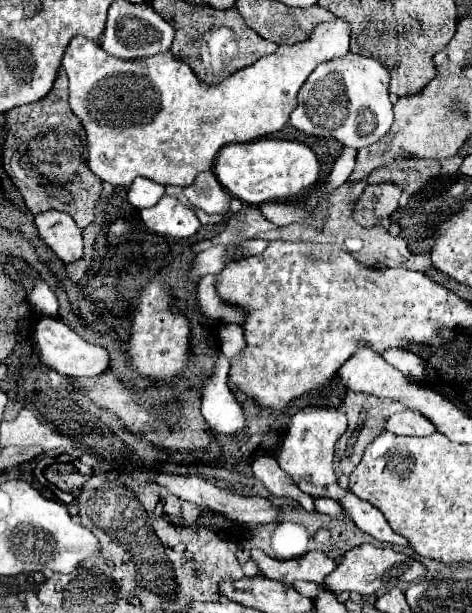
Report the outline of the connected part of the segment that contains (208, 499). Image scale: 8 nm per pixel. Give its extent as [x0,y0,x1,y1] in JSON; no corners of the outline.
[157,474,281,524]

